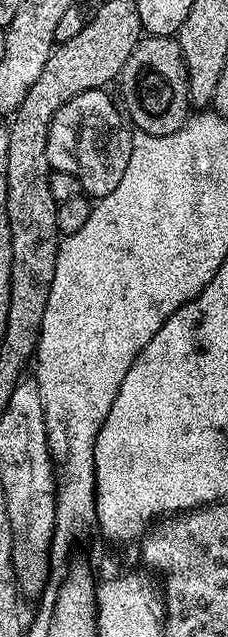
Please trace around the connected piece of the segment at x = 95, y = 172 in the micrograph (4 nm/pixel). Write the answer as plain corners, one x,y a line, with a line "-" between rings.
87,88
82,94
70,98
70,102
54,114
46,138
49,169
75,174
81,189
92,198
110,194
110,190
118,186
126,170
126,162
130,162
132,149
129,125
117,101
112,101
106,93
98,88

